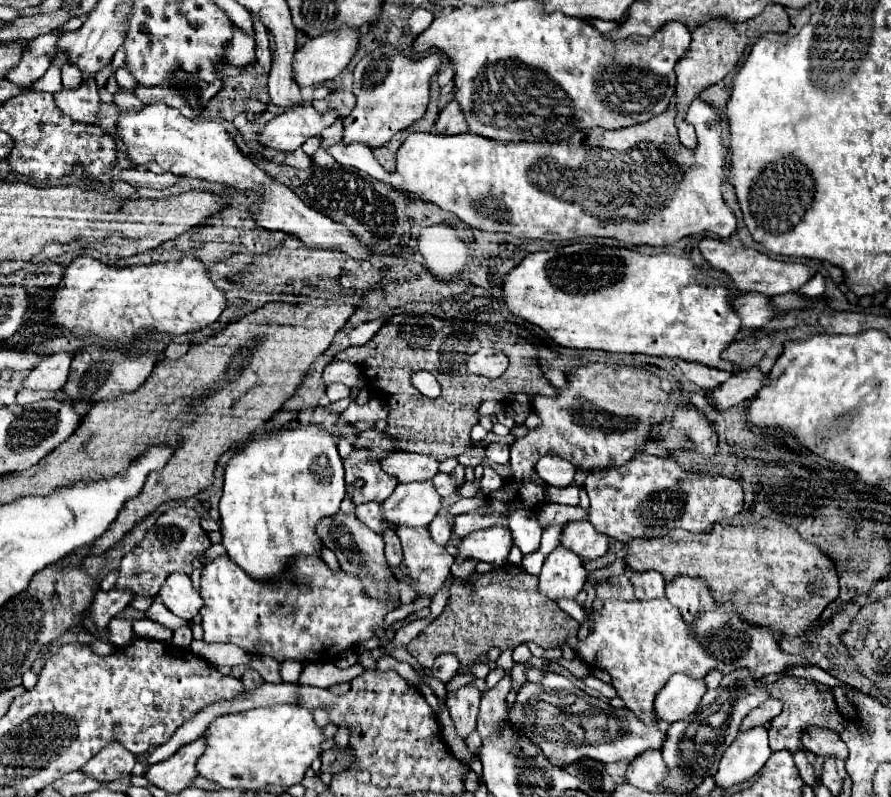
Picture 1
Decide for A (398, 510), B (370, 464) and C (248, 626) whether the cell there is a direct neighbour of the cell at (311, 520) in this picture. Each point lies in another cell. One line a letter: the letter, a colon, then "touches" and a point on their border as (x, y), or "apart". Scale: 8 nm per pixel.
A: apart
B: touches (344, 474)
C: touches (266, 581)

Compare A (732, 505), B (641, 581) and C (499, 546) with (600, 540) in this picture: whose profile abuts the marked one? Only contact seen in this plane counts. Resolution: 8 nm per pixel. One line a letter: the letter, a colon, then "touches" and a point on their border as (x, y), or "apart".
A: touches (597, 530)
B: apart
C: apart

